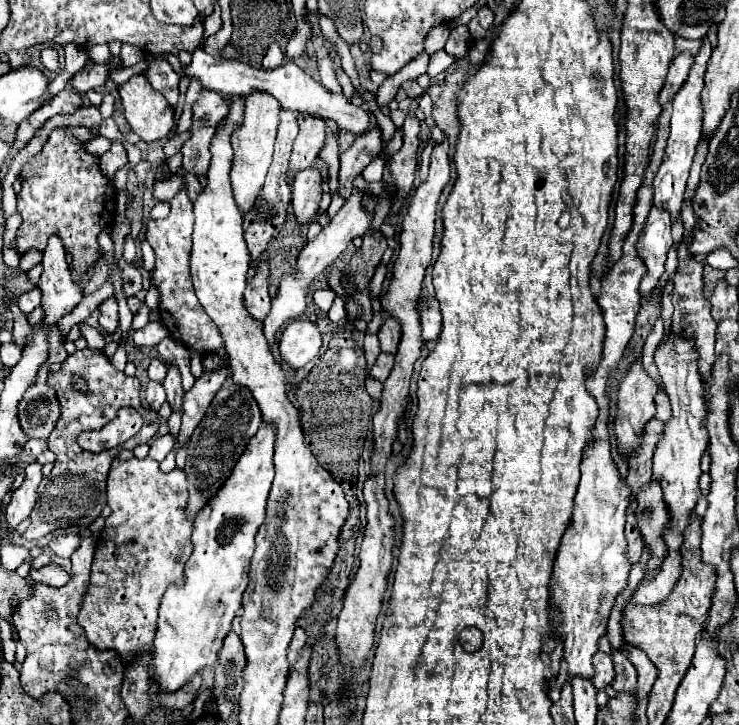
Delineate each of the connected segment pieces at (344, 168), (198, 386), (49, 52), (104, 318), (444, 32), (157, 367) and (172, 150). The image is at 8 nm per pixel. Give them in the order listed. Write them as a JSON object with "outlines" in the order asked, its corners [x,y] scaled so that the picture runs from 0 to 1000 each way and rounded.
{"outlines":[[[[505,174],[494,185],[486,185],[480,196],[459,212],[459,269],[471,273],[478,259],[478,248],[488,240],[488,234],[513,212],[516,207],[516,177]]],[[[304,505],[296,513],[275,516],[272,521],[264,524],[261,535],[256,541],[250,541],[250,546],[248,546],[248,585],[245,585],[245,596],[242,596],[242,612],[245,615],[261,599],[264,588],[277,574],[277,566],[280,566],[283,554],[288,552],[294,538],[307,524],[310,524],[310,505]]],[[[61,66],[55,74],[55,91],[66,99],[77,99],[80,97],[80,83],[77,83],[77,72],[72,66]]],[[[147,411],[142,414],[134,423],[134,447],[142,458],[156,461],[156,455],[161,452],[161,436],[158,436],[158,414]]],[[[589,36],[586,41],[581,41],[578,52],[575,52],[575,72],[586,74],[591,69],[597,69],[602,63],[608,52],[608,39],[605,36]]],[[[207,494],[204,505],[202,505],[202,521],[221,530],[223,516],[226,516],[226,502],[221,497],[215,497],[215,494]]],[[[248,182],[245,188],[231,188],[229,193],[226,193],[226,199],[221,201],[221,210],[223,210],[223,221],[229,221],[231,215],[237,215],[240,210],[242,210],[242,204],[248,201],[248,196],[250,196],[250,190],[256,188],[256,182]]]]}

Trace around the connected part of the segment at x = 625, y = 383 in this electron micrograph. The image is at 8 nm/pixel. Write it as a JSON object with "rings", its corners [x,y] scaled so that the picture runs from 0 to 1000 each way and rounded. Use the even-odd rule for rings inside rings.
{"rings":[[[859,497],[851,508],[851,513],[846,516],[846,521],[840,524],[838,535],[835,535],[835,574],[832,574],[832,601],[838,607],[838,618],[846,621],[848,626],[854,626],[865,610],[867,610],[867,599],[873,585],[878,582],[878,577],[886,574],[886,543],[889,543],[892,532],[889,527],[873,513],[867,497]]]}

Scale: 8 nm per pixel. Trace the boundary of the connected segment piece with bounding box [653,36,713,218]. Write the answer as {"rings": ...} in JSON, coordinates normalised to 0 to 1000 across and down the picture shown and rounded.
{"rings":[[[954,50],[951,61],[940,77],[940,88],[935,91],[932,108],[930,113],[922,119],[922,124],[913,130],[911,135],[911,157],[908,157],[908,185],[903,193],[903,204],[900,204],[900,215],[897,215],[897,226],[884,248],[884,259],[886,259],[886,284],[889,287],[900,287],[905,290],[908,301],[919,298],[919,290],[924,284],[924,265],[927,265],[927,254],[932,246],[932,232],[940,215],[940,204],[946,199],[949,190],[949,124],[951,124],[951,105],[954,105],[954,94],[957,94],[957,83],[962,77],[962,58]]]}

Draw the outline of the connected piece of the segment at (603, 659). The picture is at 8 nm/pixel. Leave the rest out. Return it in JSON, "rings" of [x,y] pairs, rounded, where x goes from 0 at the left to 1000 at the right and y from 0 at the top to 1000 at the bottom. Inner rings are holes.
{"rings":[[[808,899],[802,905],[802,919],[805,919],[805,932],[802,932],[802,946],[808,952],[819,952],[829,935],[832,935],[832,927],[829,927],[829,908],[819,899]]]}

